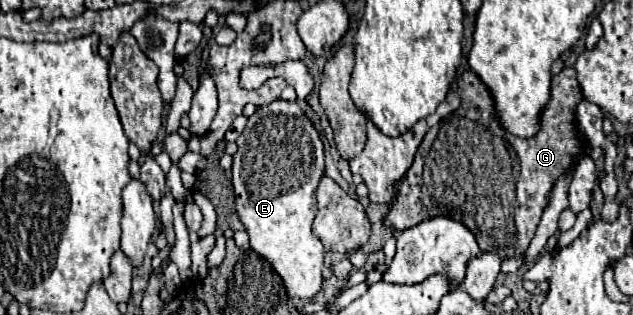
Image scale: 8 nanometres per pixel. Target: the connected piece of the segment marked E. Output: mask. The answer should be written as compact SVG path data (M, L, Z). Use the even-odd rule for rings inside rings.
M278 99L276 103L270 103L268 107L258 107L256 113L252 117L248 117L248 123L246 123L246 129L242 131L242 135L238 137L238 153L234 155L234 165L232 165L232 181L234 181L234 193L236 193L236 213L244 225L244 229L248 231L250 235L250 247L262 255L272 267L274 271L280 275L284 287L286 287L286 295L288 297L298 297L298 299L312 299L320 289L322 289L322 261L324 261L324 247L320 243L320 239L316 239L316 235L312 233L312 221L316 217L316 187L320 183L320 177L324 175L324 147L322 147L322 141L312 125L312 121L302 113L302 109L296 105L296 103L288 103L288 101L282 101Z

